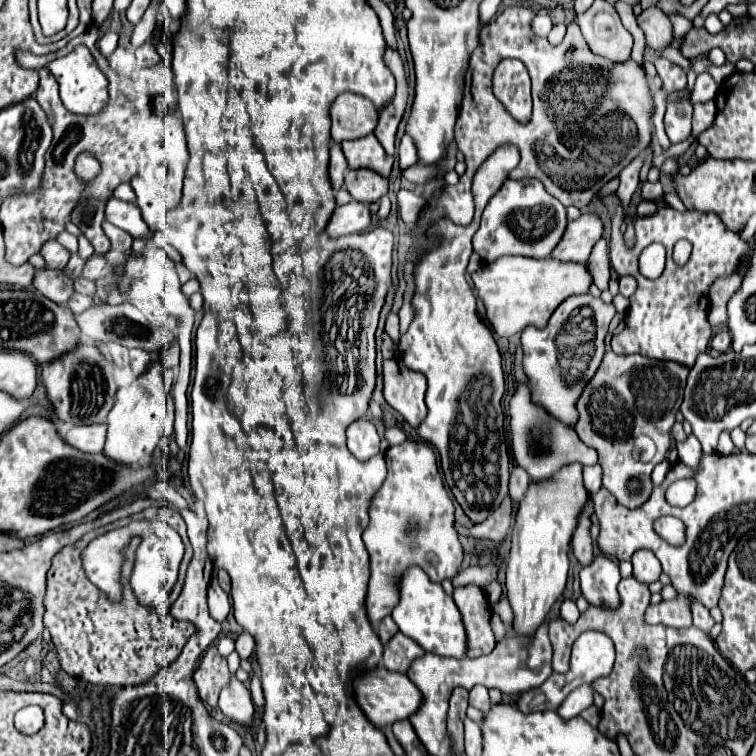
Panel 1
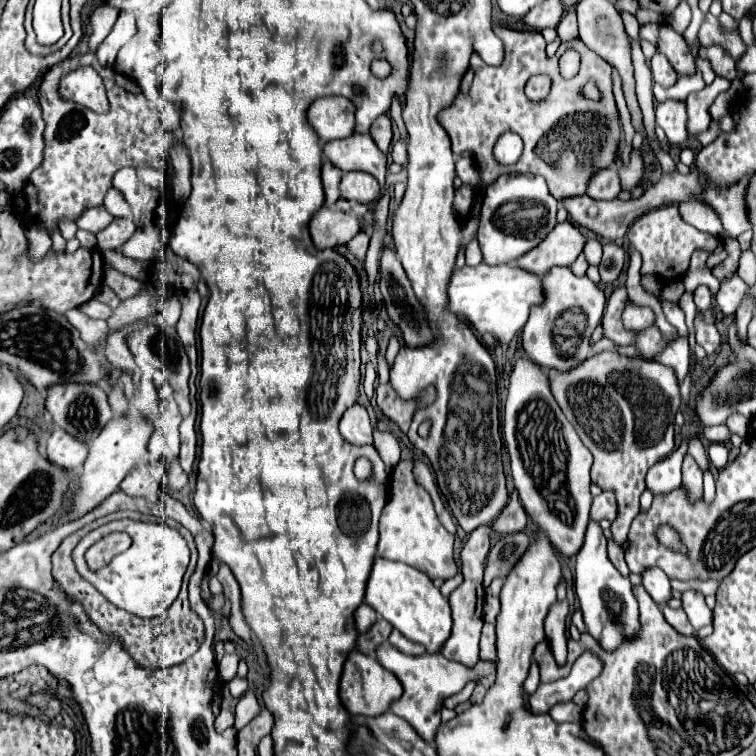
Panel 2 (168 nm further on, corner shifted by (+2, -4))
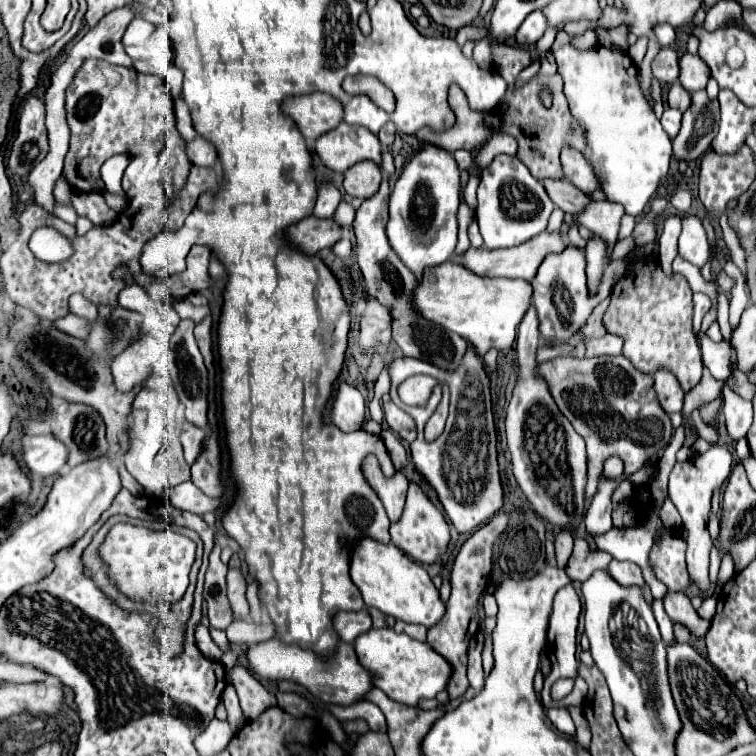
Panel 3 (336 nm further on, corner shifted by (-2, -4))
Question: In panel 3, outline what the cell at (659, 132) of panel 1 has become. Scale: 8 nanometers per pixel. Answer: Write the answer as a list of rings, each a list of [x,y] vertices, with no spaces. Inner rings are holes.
[[[661,48],[653,60],[653,76],[663,84],[673,84],[679,78],[679,56],[675,48]]]

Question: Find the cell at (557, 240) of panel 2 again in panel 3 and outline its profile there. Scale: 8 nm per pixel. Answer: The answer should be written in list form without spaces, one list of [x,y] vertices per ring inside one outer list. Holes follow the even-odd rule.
[[[541,232],[539,236],[513,246],[513,248],[495,248],[495,250],[487,250],[487,248],[469,248],[463,254],[455,254],[453,262],[465,266],[467,270],[471,270],[477,276],[489,276],[489,278],[519,278],[525,282],[531,282],[535,278],[535,272],[539,268],[539,264],[543,262],[543,256],[547,256],[547,252],[561,252],[567,246],[567,240],[559,234],[559,232]]]

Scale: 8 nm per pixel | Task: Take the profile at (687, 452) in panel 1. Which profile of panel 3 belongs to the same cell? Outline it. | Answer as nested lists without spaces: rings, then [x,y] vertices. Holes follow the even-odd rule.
[[[713,444],[713,446],[709,446],[707,452],[693,454],[685,462],[677,462],[673,472],[669,474],[669,498],[675,504],[675,508],[679,510],[681,518],[683,518],[683,524],[689,530],[687,570],[689,570],[689,576],[697,582],[699,590],[703,590],[703,592],[709,590],[707,570],[709,570],[709,552],[711,552],[711,546],[713,546],[709,530],[707,530],[711,496],[713,496],[713,490],[723,486],[723,482],[729,478],[731,466],[733,466],[733,456],[731,456],[729,448],[723,446],[723,444]]]

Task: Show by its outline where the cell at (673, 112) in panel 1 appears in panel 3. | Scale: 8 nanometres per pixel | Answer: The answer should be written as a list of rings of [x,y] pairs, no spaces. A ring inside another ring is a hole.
[[[665,108],[663,116],[661,116],[661,126],[671,138],[675,138],[681,128],[681,112],[675,108]]]

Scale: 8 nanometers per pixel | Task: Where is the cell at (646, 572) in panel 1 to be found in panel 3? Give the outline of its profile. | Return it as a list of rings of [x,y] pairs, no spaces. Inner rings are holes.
[[[669,592],[665,596],[663,604],[665,604],[665,610],[675,624],[685,626],[693,638],[705,638],[711,622],[697,614],[697,610],[691,606],[689,598],[683,592]]]

